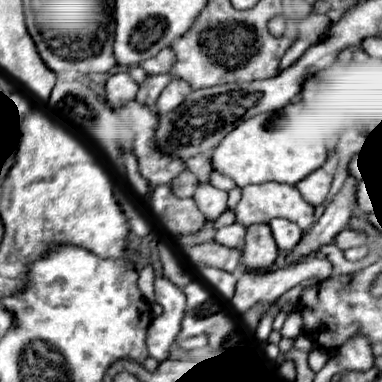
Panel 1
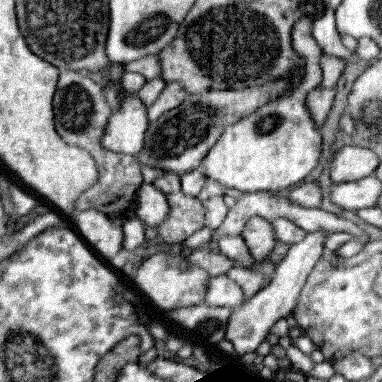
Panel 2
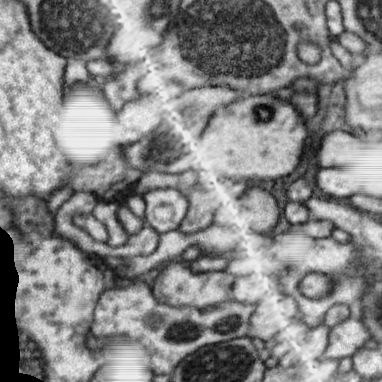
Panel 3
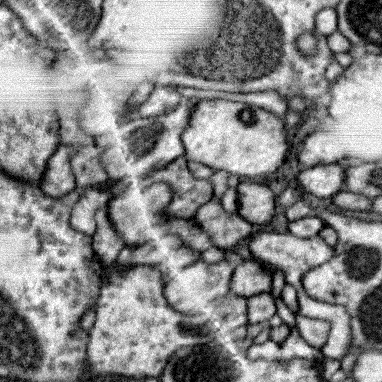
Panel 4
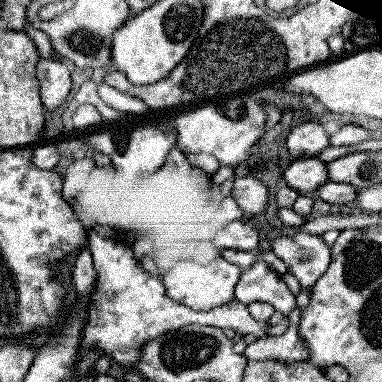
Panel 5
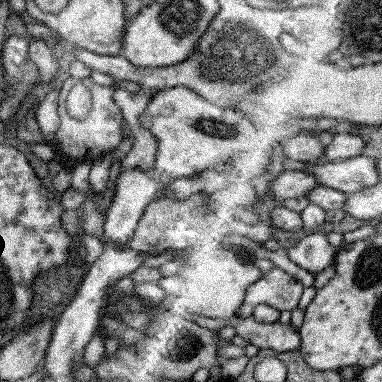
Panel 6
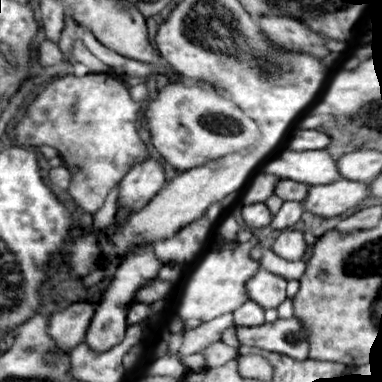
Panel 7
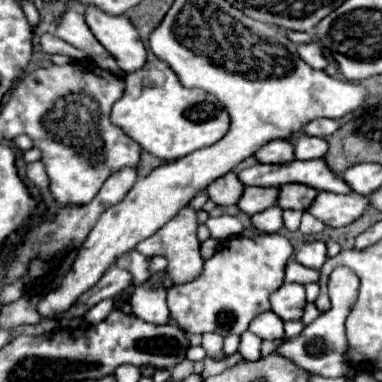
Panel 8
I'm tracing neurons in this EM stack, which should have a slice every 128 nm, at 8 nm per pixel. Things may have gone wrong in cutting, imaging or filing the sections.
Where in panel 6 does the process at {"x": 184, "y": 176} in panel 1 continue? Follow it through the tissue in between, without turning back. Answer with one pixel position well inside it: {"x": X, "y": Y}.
{"x": 375, "y": 94}

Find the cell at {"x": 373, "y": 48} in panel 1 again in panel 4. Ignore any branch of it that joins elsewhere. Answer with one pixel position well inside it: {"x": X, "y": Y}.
{"x": 339, "y": 43}

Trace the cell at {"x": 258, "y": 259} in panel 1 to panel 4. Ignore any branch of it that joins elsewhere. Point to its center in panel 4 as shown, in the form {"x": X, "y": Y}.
{"x": 257, "y": 205}

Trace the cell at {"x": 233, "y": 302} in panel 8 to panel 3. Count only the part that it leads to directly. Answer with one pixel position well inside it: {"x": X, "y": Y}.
{"x": 176, "y": 285}

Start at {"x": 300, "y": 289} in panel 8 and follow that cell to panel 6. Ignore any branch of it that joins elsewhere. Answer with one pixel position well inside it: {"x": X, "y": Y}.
{"x": 278, "y": 288}

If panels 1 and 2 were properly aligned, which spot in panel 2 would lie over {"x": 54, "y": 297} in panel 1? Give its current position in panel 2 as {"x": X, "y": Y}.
{"x": 52, "y": 297}

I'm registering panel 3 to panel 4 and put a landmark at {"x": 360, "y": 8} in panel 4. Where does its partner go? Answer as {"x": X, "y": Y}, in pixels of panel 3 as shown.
{"x": 360, "y": 9}

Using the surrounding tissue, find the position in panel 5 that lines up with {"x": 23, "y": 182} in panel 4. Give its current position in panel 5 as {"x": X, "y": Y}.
{"x": 16, "y": 162}

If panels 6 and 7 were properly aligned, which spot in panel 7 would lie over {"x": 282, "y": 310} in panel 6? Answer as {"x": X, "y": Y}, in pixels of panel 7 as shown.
{"x": 263, "y": 309}

